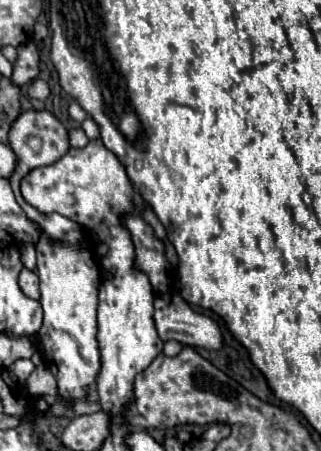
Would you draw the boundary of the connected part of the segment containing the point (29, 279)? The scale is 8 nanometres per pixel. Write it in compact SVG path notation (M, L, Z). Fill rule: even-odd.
M22 269L20 273L20 289L30 297L30 299L38 299L40 291L38 291L38 275L30 269Z

